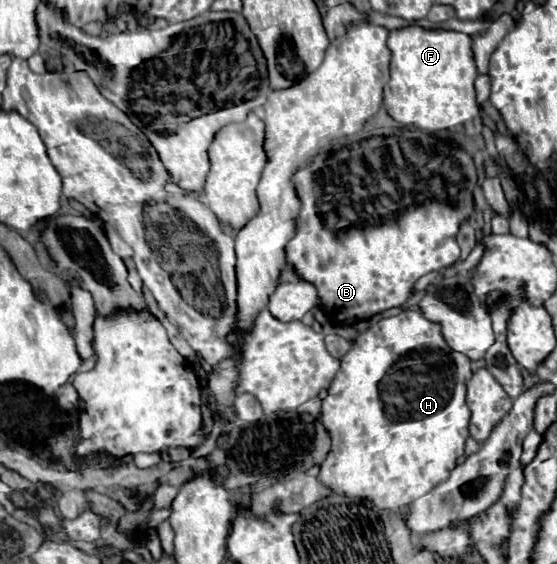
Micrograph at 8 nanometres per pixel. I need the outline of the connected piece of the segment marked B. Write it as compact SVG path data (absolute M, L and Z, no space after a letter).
M319 152L309 166L295 174L293 182L303 206L297 216L297 234L287 244L287 262L295 266L303 280L315 284L319 304L335 324L353 324L355 320L401 306L411 296L415 280L459 260L459 244L455 236L459 224L473 212L477 170L469 152L465 152L457 164L469 172L469 176L465 176L469 188L465 188L465 200L461 200L461 204L429 200L429 204L421 204L421 208L397 216L393 224L377 224L377 228L345 228L345 232L329 232L325 220L321 220L321 212L317 212L317 196L321 196L321 180L317 180L317 172L329 168L329 152Z

